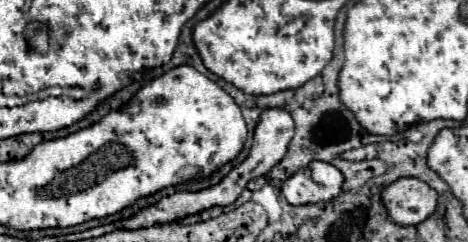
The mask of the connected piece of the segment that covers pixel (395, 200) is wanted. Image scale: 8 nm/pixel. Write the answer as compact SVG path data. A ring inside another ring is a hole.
M398 178L382 190L382 204L392 222L416 226L436 210L436 192L418 178Z

